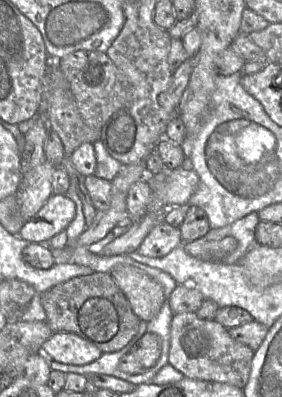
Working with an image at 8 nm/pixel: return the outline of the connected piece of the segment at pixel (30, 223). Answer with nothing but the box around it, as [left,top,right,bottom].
[18,194,75,244]

